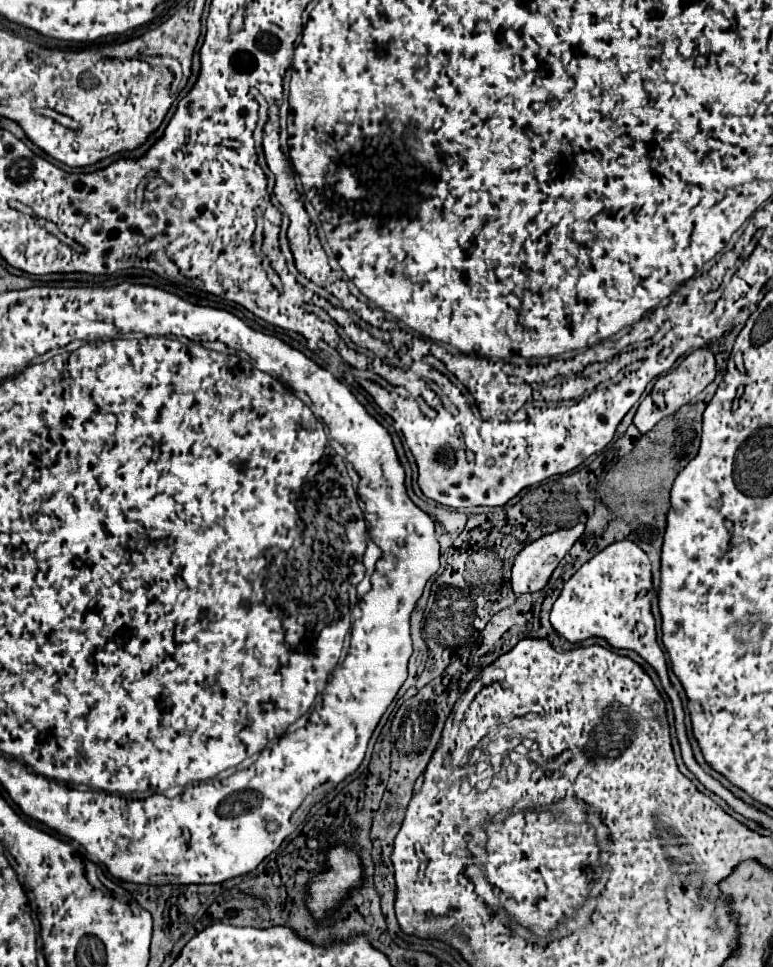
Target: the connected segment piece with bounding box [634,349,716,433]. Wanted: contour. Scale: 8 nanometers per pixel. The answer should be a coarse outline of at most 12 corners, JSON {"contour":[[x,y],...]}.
{"contour":[[710,349],[692,351],[660,377],[634,425],[648,433],[716,377]]}

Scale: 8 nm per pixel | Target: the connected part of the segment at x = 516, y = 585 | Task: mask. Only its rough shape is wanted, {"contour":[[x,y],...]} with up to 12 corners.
{"contour":[[584,525],[528,543],[514,559],[514,595],[540,591]]}

